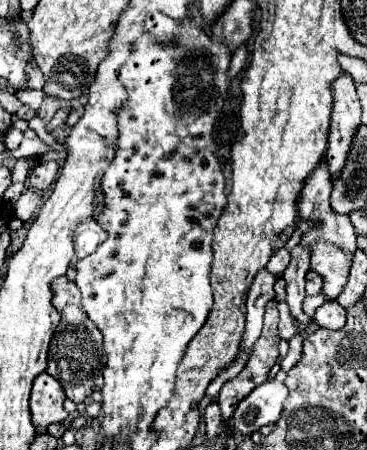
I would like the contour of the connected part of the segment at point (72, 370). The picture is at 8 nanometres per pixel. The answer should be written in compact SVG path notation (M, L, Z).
M67 276L55 280L55 308L61 312L59 328L55 330L55 336L49 344L49 366L47 372L61 382L65 394L73 402L85 402L93 388L103 386L103 364L107 362L107 356L103 352L103 336L95 328L95 324L89 320L81 306L81 292L75 282L71 282Z

